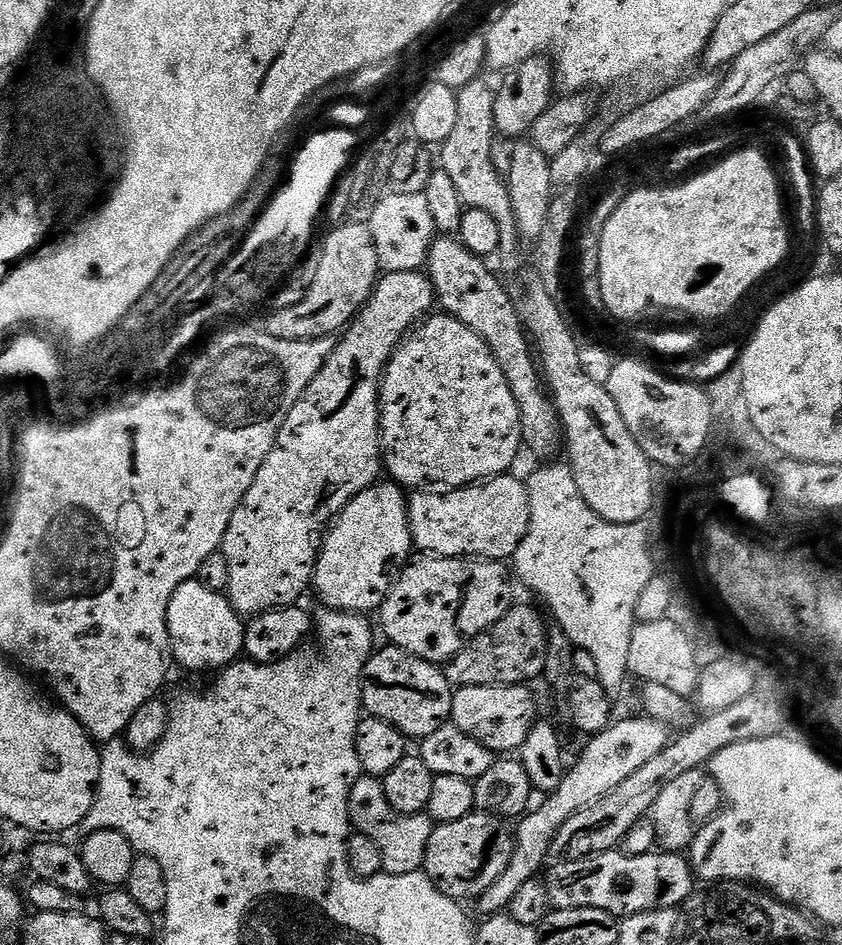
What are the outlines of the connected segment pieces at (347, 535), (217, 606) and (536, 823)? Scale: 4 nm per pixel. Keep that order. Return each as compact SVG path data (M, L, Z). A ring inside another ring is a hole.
M377 482L371 488L359 492L341 510L330 531L323 537L320 555L316 557L314 592L320 595L320 600L324 603L321 605L325 609L357 614L375 613L384 604L388 592L413 555L414 545L412 531L408 525L408 501L405 489L395 482L384 483Z
M199 579L187 580L174 590L174 598L170 598L168 633L172 658L188 672L215 673L237 663L244 652L245 627L245 621L228 601L227 595L208 588Z
M639 716L617 722L611 723L605 731L595 733L589 739L591 741L585 746L576 764L573 767L571 765L565 773L560 786L545 799L547 801L540 808L536 810L534 808L519 819L517 823L519 826L514 830L515 852L511 856L507 870L490 890L478 898L478 905L480 904L480 910L484 913L482 915L494 916L500 913L498 912L500 910L505 911L521 886L535 879L545 867L544 862L546 860L547 863L549 859L552 840L557 830L578 810L588 808L589 805L608 796L670 742L669 727L652 718Z

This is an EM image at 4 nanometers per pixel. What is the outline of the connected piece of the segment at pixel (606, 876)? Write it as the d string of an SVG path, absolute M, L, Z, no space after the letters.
M613 850L580 860L559 861L551 866L547 869L548 874L545 873L544 883L549 907L555 911L598 909L623 918L660 908L681 907L696 886L689 859L681 853L663 850L636 856Z

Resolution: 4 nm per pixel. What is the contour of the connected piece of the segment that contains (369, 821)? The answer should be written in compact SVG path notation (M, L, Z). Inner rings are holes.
M361 774L356 779L348 799L348 818L351 827L359 835L370 838L370 842L378 846L382 854L382 869L387 875L401 876L423 869L426 846L430 842L434 821L428 814L398 814L398 810L394 810L390 802L386 802L383 779L367 774Z

